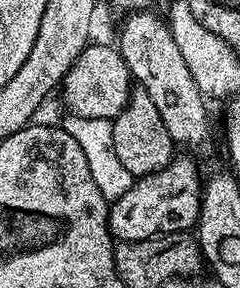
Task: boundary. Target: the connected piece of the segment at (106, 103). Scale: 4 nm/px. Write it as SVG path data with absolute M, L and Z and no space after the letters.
M91 42L70 66L64 80L66 87L66 111L80 117L96 117L111 121L126 108L132 90L132 76L117 46Z

